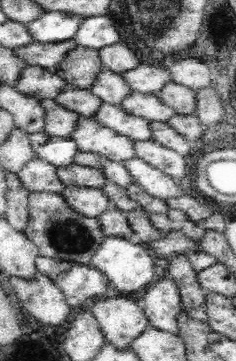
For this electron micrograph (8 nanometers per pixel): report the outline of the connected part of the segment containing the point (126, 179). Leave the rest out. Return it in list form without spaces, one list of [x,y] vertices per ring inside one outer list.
[[[79,152],[75,154],[73,163],[81,166],[91,166],[100,170],[107,181],[115,183],[117,186],[126,189],[127,185],[133,183],[132,176],[122,162],[113,162],[100,154],[92,152]]]

